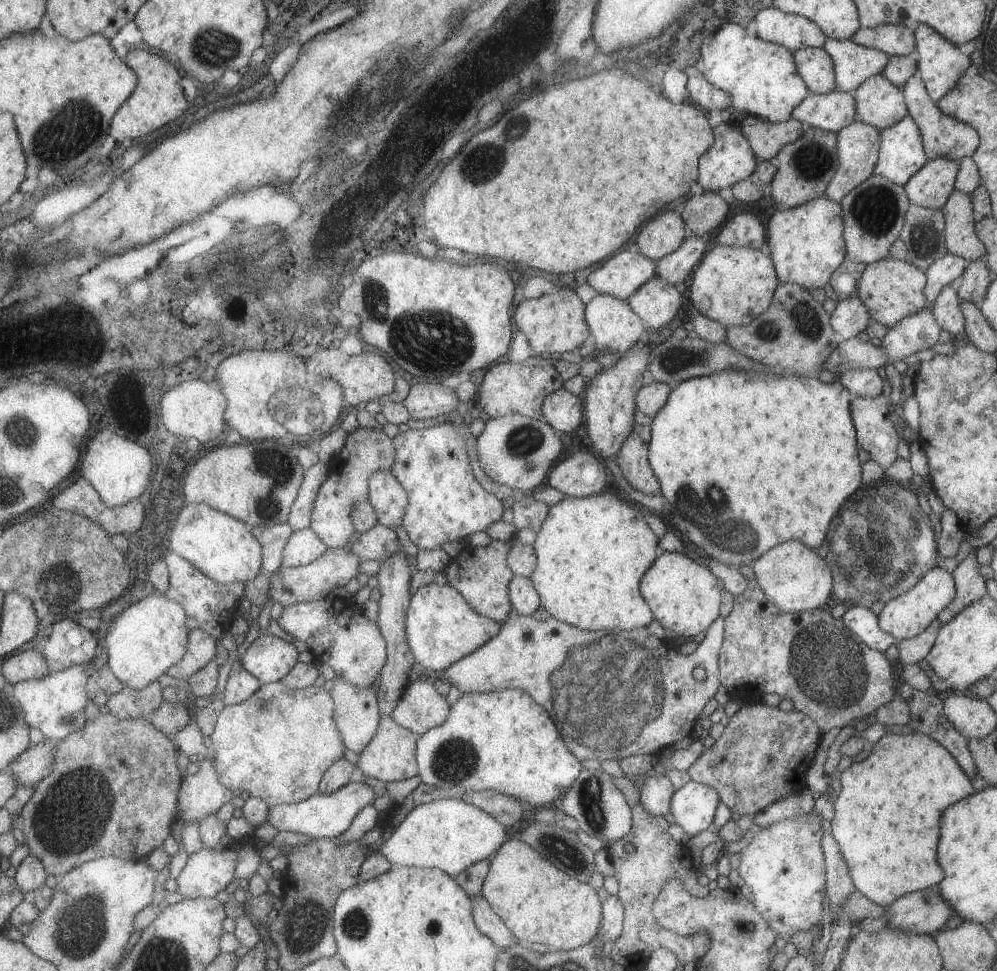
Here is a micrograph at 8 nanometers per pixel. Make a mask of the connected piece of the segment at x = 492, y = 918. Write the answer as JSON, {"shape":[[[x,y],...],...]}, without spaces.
{"shape":[[[481,896],[479,898],[469,897],[472,904],[472,919],[477,930],[489,938],[501,951],[504,951],[517,940],[509,932],[509,929],[501,922],[501,919],[491,910],[487,901]]]}

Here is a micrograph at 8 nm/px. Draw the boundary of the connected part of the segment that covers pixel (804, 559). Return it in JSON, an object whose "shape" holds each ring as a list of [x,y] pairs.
{"shape":[[[791,539],[771,547],[751,562],[750,567],[757,586],[782,613],[824,608],[831,596],[832,572],[827,562],[801,541]]]}

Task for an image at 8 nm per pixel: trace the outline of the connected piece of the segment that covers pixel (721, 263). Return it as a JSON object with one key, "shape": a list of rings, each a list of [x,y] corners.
{"shape":[[[715,245],[701,258],[700,264],[694,269],[689,284],[689,300],[699,315],[705,315],[725,327],[741,326],[749,324],[753,317],[759,316],[769,306],[772,294],[779,283],[772,260],[763,249]]]}

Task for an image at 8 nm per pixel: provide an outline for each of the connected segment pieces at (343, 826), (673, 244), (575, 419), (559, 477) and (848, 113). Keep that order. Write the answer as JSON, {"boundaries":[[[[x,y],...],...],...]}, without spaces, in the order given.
{"boundaries":[[[[363,781],[352,782],[330,795],[319,792],[303,802],[270,807],[268,822],[279,832],[300,832],[313,839],[337,839],[345,830],[349,830],[349,826],[365,806],[375,802],[375,798],[375,790],[369,784]]],[[[662,211],[641,228],[635,243],[640,255],[656,261],[677,250],[687,235],[688,231],[678,212]]],[[[558,388],[550,392],[542,402],[542,415],[551,428],[561,434],[569,434],[583,422],[581,398],[571,394],[567,389]]],[[[587,451],[572,453],[565,460],[557,462],[550,468],[545,478],[545,484],[562,492],[565,497],[588,497],[603,492],[607,479],[605,463],[595,453],[592,455]]],[[[834,88],[825,94],[807,96],[792,110],[791,117],[803,126],[820,128],[832,133],[856,120],[856,108],[852,93]]]]}

